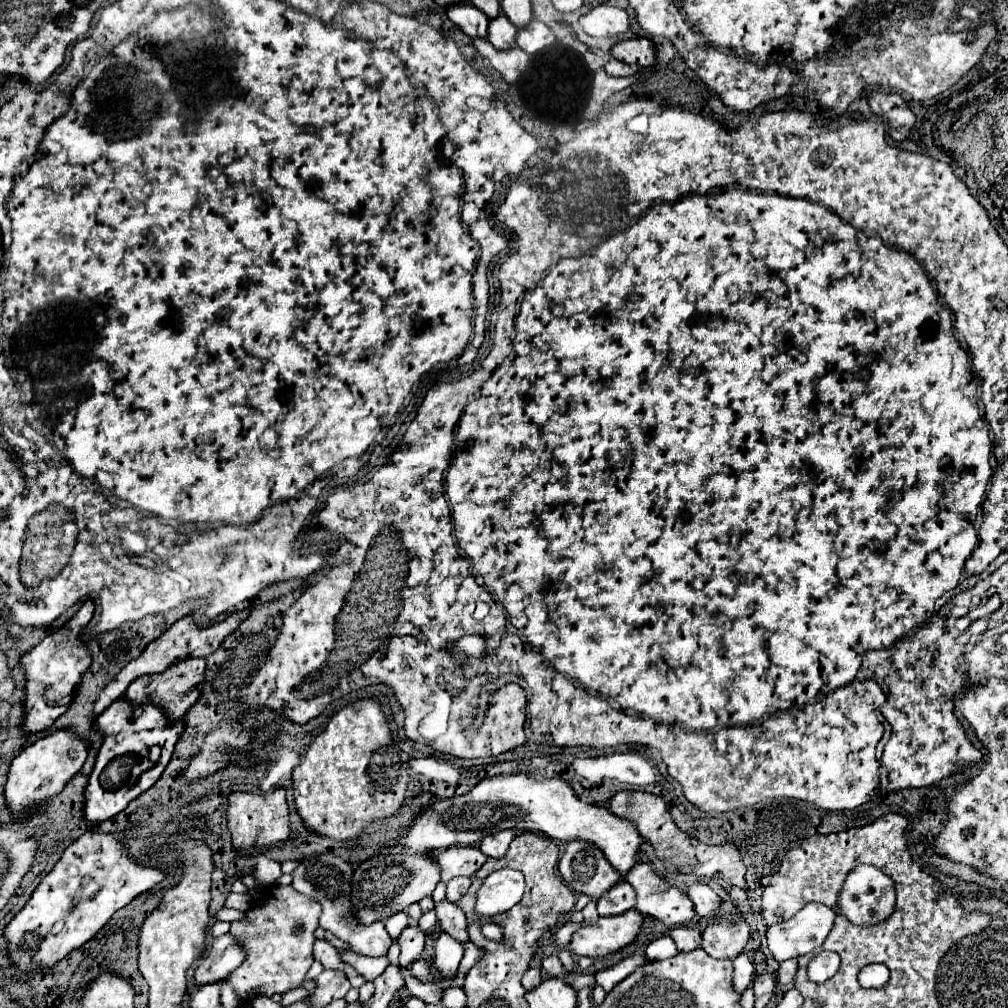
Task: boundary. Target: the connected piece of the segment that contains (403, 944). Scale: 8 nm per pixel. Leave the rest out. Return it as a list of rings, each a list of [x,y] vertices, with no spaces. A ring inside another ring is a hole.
[[[405,928],[401,936],[397,938],[397,944],[401,948],[399,964],[403,968],[409,968],[411,962],[415,962],[421,956],[423,944],[425,944],[425,934],[419,928]]]

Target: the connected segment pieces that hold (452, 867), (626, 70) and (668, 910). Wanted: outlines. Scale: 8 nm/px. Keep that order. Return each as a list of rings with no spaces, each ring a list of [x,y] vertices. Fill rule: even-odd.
[[[451,846],[451,848],[439,850],[439,852],[433,850],[431,854],[443,868],[441,870],[443,882],[451,880],[453,876],[471,876],[487,860],[487,856],[479,848],[473,848],[473,846]]]
[[[611,60],[605,64],[605,72],[609,76],[631,76],[639,70],[639,66],[631,66],[631,64],[625,64],[625,62],[619,62],[619,60]]]
[[[635,862],[629,874],[625,874],[625,882],[635,888],[635,910],[641,914],[649,914],[667,926],[687,924],[695,916],[693,902],[687,894],[657,876],[647,862]]]

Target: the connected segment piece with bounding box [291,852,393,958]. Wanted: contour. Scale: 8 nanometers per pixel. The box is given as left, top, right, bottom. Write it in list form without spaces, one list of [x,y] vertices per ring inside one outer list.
[[[323,852],[315,856],[307,856],[297,862],[297,868],[293,870],[293,888],[301,892],[307,898],[315,898],[323,910],[319,916],[319,926],[323,930],[333,932],[339,940],[347,942],[353,952],[365,954],[365,956],[387,956],[387,950],[391,946],[391,938],[387,936],[383,922],[373,922],[371,926],[359,926],[355,922],[355,914],[351,914],[351,876],[353,876],[353,866],[345,862],[341,856],[333,852]]]

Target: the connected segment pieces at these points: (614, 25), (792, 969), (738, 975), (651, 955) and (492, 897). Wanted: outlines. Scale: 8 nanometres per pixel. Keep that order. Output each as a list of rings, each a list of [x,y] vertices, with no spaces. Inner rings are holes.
[[[601,4],[579,18],[583,30],[595,38],[623,36],[629,30],[629,16],[623,8]]]
[[[787,960],[781,964],[779,968],[779,976],[777,976],[777,982],[785,982],[785,984],[793,984],[797,976],[797,960]]]
[[[739,954],[739,956],[733,960],[733,966],[735,966],[733,986],[735,986],[737,992],[743,992],[743,990],[753,982],[753,976],[755,976],[753,962],[749,960],[747,954]]]
[[[661,936],[661,938],[653,940],[645,950],[647,960],[665,960],[675,954],[677,954],[677,946],[675,946],[673,938],[669,938],[669,936]]]
[[[503,868],[491,872],[477,892],[475,914],[479,918],[491,918],[501,912],[507,912],[515,906],[525,890],[525,880],[519,870]]]

